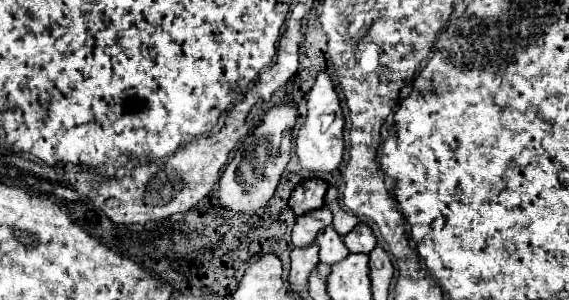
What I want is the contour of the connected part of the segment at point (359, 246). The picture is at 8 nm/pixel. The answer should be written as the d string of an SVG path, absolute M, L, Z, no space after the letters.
M358 224L352 228L350 234L344 236L344 242L348 246L350 252L362 252L362 254L370 254L376 248L376 236L370 230L370 226L366 224Z

